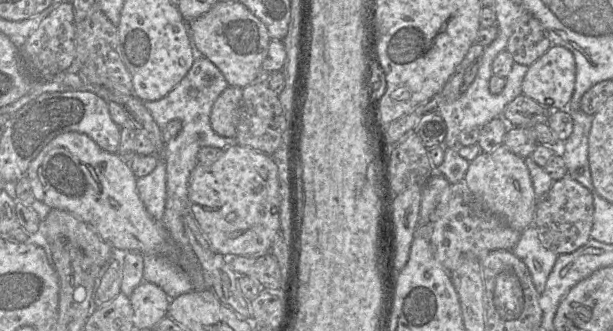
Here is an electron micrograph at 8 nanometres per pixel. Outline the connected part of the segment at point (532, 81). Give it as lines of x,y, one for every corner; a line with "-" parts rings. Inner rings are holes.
552,45
529,66
522,82
522,94
550,112
568,110
575,89
576,63
573,53

